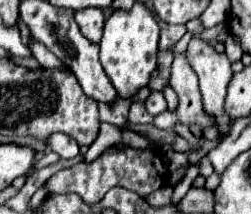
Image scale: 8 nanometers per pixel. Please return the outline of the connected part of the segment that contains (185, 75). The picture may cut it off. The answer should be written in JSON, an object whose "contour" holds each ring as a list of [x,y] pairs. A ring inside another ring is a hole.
{"contour":[[[175,56],[171,64],[170,85],[178,97],[175,110],[167,110],[163,114],[154,117],[154,125],[160,129],[169,128],[177,122],[183,123],[187,128],[199,126],[209,128],[213,126],[215,118],[207,118],[207,112],[203,108],[203,98],[199,89],[199,78],[191,66],[187,64],[185,56]]]}

